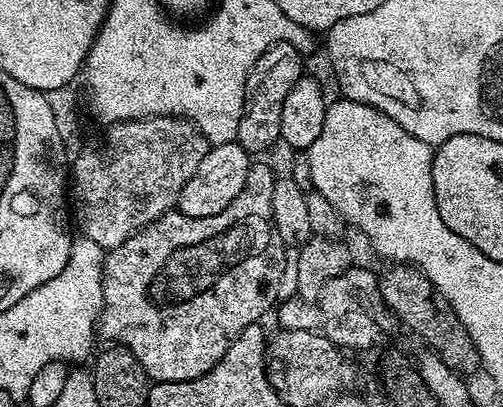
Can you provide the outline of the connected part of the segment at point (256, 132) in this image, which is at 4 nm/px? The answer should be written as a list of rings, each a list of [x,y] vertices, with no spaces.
[[[275,43],[254,61],[254,67],[246,79],[246,93],[242,121],[239,122],[237,143],[250,155],[258,151],[268,153],[281,142],[282,104],[286,101],[286,93],[294,89],[294,85],[302,78],[300,71],[304,63],[300,60],[301,48],[295,43]]]

